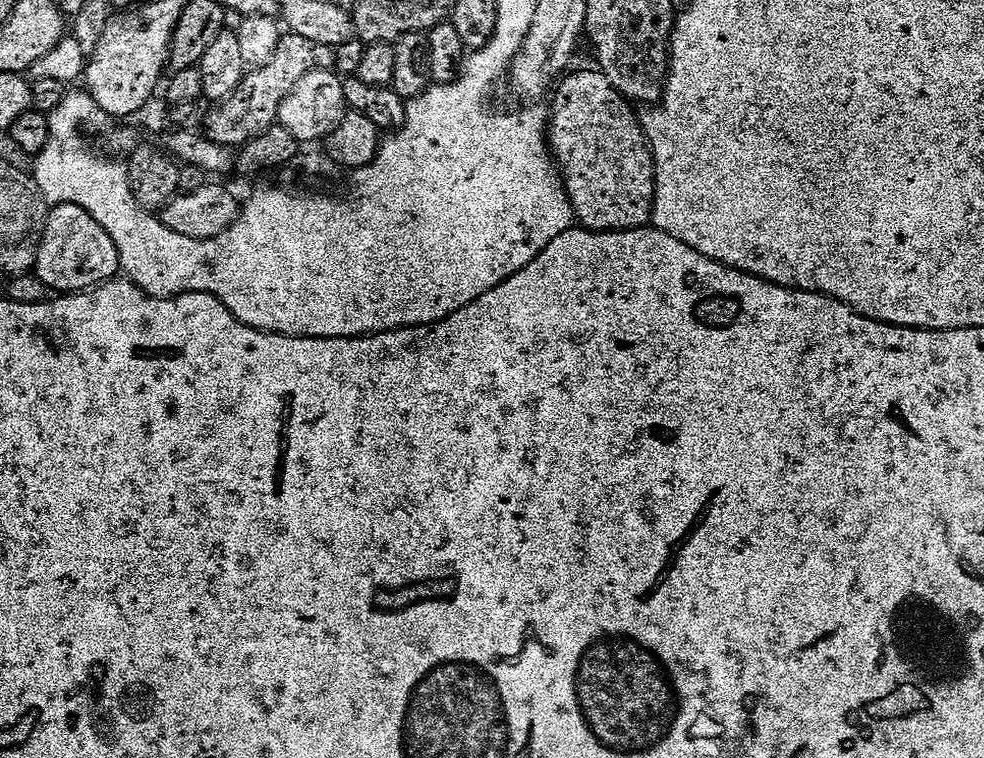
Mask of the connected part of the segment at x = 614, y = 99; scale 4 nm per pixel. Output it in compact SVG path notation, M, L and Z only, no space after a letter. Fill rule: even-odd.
M599 70L569 71L555 85L555 92L552 112L550 108L546 120L546 139L562 173L562 183L568 191L575 219L589 232L625 232L631 228L645 227L654 216L656 163L637 109L625 105L623 94Z

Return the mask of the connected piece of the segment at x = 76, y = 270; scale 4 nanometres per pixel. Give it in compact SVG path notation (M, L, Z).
M56 204L49 211L44 227L44 237L36 255L35 275L43 278L49 290L55 290L60 294L89 291L90 283L88 284L87 278L84 277L84 271L88 268L88 259L91 258L92 252L96 252L97 285L113 279L121 271L116 244L110 238L110 234L106 234L102 225L89 212L78 206Z

